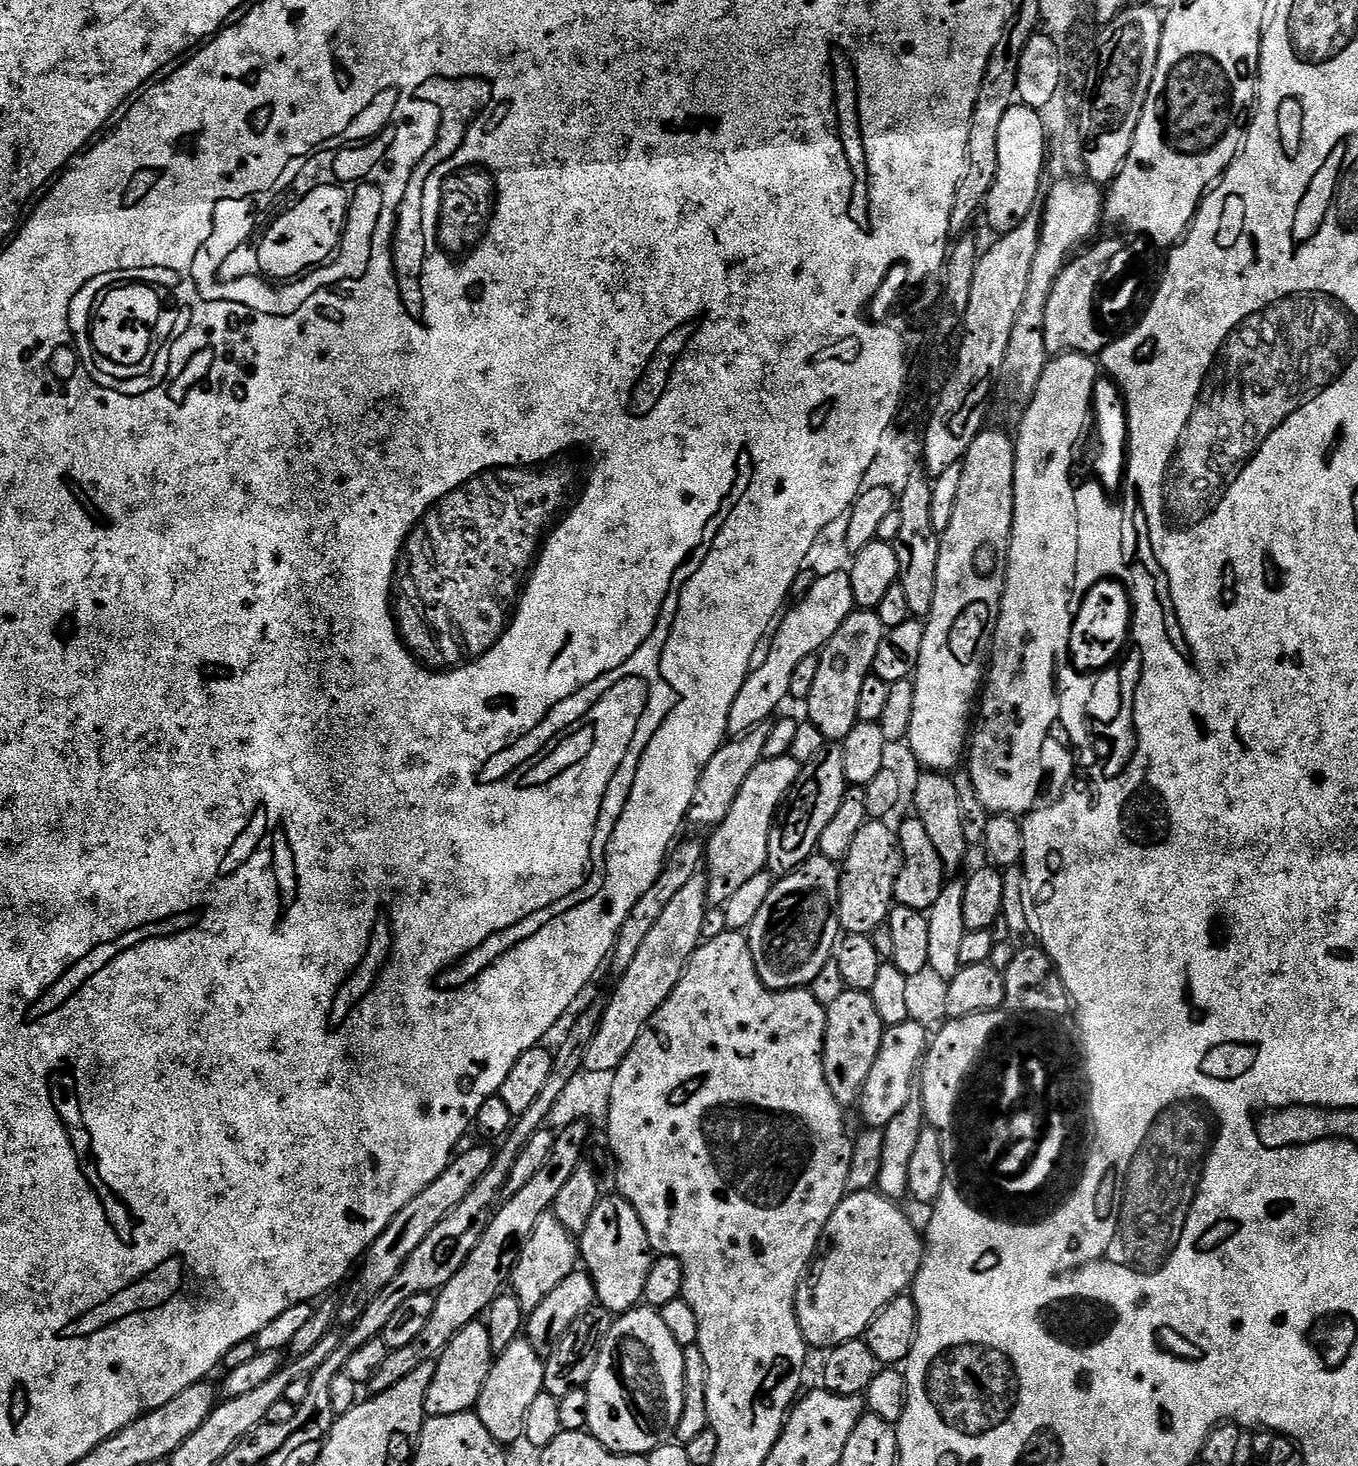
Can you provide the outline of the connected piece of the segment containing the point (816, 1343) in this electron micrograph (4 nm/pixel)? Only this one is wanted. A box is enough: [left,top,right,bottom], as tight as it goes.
[796,1190,926,1350]

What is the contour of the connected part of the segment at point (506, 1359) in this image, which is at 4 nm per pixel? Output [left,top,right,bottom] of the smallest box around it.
[474,1338,545,1446]

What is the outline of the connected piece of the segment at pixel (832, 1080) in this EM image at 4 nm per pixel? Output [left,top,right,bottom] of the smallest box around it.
[824,990,886,1105]

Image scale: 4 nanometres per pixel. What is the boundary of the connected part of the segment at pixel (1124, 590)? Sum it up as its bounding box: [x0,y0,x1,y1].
[1072,572,1137,690]

